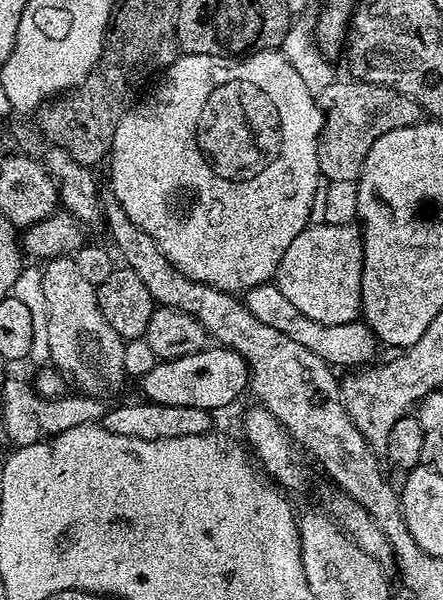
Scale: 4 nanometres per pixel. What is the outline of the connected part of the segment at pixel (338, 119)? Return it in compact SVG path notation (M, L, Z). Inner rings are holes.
M334 83L327 97L328 108L326 104L324 129L320 132L318 146L318 166L325 181L359 180L366 154L370 154L370 146L374 146L379 136L390 130L414 126L422 120L418 102L406 94L398 94L392 88L377 84L347 83Z

